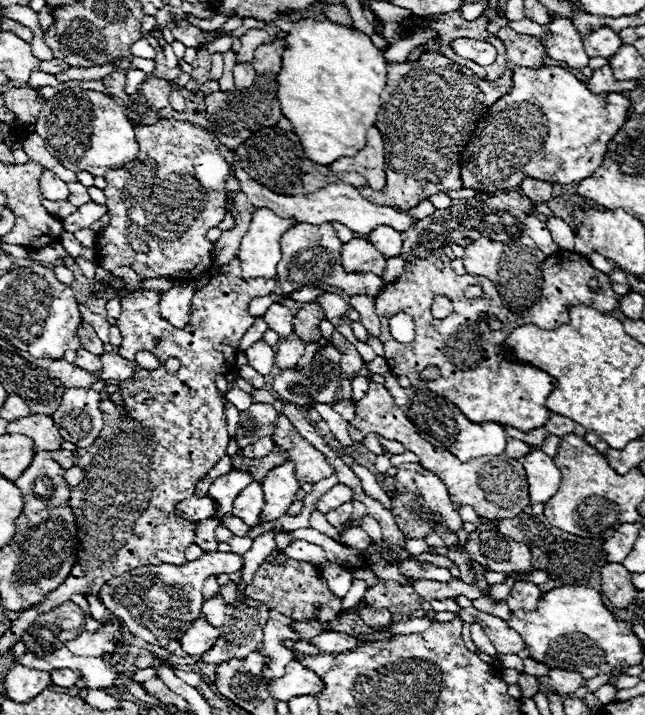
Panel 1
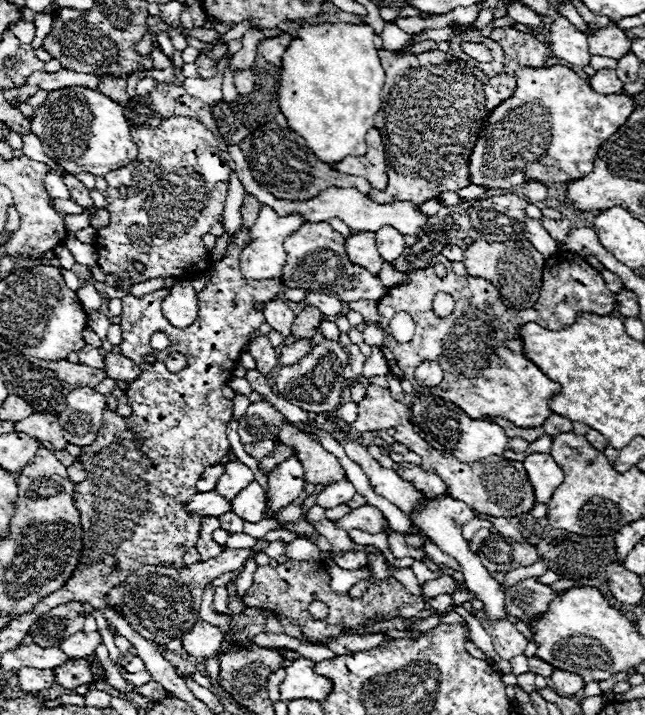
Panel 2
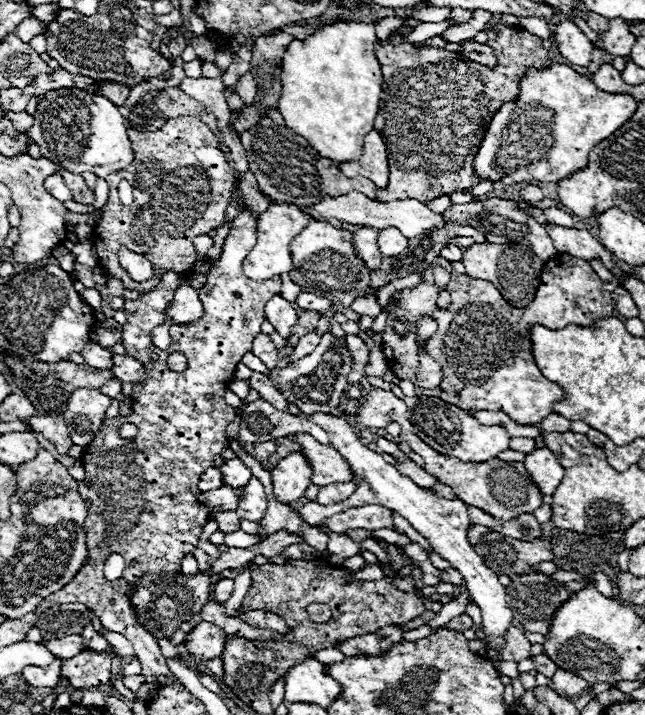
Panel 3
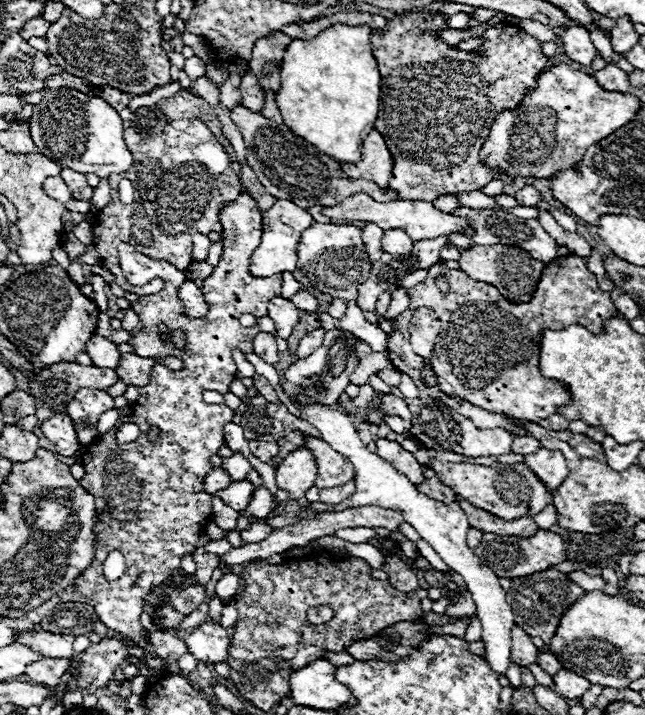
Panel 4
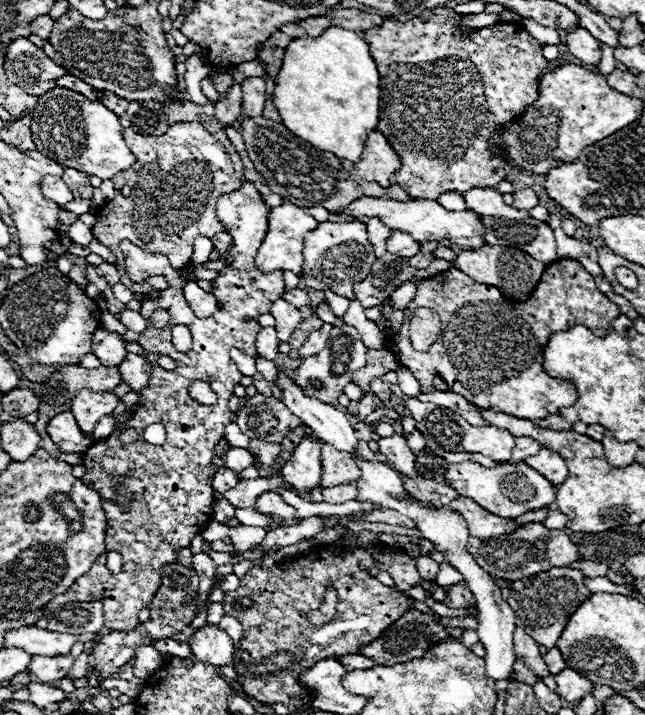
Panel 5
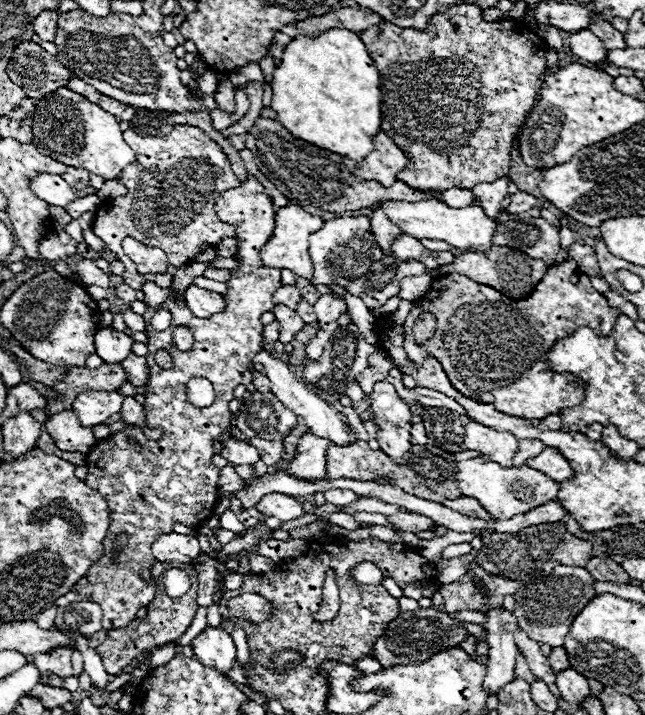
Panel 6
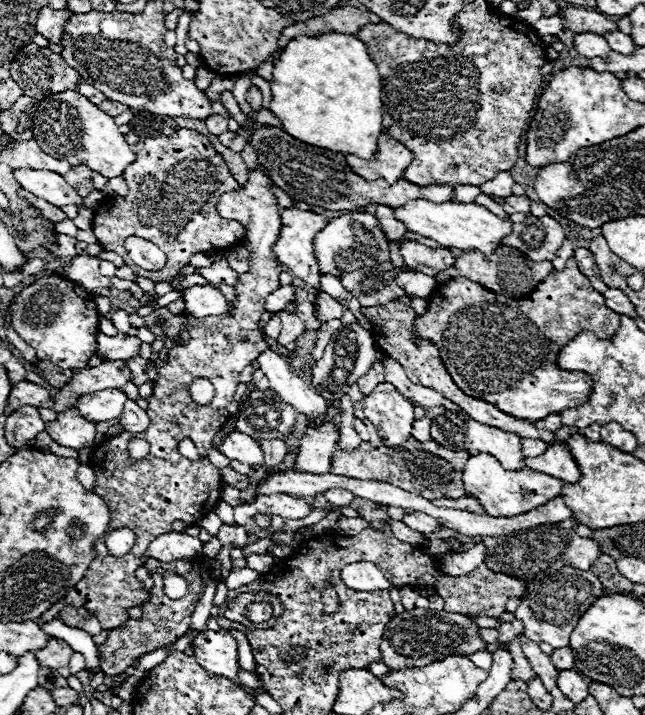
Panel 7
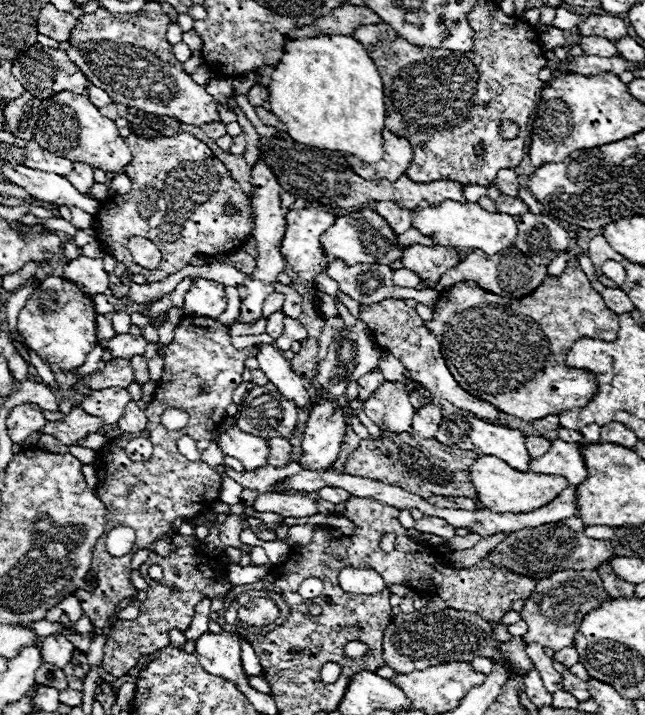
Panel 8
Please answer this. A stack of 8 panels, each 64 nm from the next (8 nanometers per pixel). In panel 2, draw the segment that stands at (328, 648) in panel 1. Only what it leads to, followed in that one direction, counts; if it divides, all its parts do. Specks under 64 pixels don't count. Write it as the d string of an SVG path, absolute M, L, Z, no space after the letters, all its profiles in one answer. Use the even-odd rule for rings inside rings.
M386 632L378 634L368 634L368 636L338 636L328 642L328 648L336 654L354 654L356 650L370 650L372 646L382 646L386 642Z

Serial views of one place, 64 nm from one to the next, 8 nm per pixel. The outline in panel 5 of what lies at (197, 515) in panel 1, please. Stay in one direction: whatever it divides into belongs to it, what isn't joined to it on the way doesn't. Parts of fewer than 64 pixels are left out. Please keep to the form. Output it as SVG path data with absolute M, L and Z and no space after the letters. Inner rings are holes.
M278 472L276 476L270 478L256 478L256 480L240 480L240 484L228 492L224 492L224 496L230 500L230 504L234 508L252 508L258 500L260 494L264 492L274 492L274 490L292 490L282 474Z

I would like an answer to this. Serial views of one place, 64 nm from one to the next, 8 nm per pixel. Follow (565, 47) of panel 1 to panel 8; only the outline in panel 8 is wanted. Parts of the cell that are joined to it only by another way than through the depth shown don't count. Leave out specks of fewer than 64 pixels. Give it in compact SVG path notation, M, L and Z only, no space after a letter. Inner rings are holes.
M584 36L582 38L582 50L592 56L602 56L602 58L612 58L618 56L620 52L616 50L616 44L606 40L606 38L596 38L596 36Z

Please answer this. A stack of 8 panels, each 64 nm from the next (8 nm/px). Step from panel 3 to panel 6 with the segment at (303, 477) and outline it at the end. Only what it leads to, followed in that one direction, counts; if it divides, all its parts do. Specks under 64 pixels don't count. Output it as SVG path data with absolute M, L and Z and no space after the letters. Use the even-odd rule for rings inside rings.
M306 432L300 438L296 454L288 466L288 472L304 480L320 480L326 476L326 450L332 446L326 438Z

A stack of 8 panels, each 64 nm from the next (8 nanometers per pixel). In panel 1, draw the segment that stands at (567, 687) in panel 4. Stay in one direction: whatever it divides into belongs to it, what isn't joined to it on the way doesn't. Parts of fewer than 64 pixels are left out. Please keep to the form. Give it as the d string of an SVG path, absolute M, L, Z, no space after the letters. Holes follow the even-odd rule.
M550 670L550 674L548 674L548 686L558 696L568 696L568 694L576 692L580 686L584 686L584 678L578 672Z

